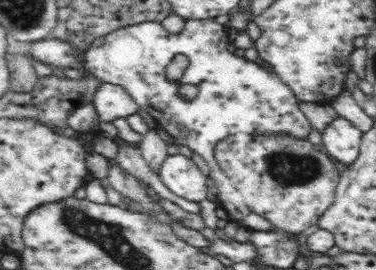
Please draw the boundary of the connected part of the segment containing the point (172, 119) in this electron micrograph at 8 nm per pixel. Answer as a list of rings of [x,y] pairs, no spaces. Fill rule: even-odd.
[[[213,18],[205,20],[186,20],[186,29],[179,35],[170,34],[158,22],[145,22],[145,24],[135,24],[127,26],[122,30],[117,30],[105,37],[100,37],[84,54],[84,60],[79,63],[79,53],[73,51],[73,47],[57,39],[45,39],[37,42],[30,42],[30,48],[27,56],[37,58],[39,62],[45,62],[47,66],[58,68],[79,68],[84,66],[96,78],[103,83],[118,84],[133,96],[133,99],[140,105],[140,110],[148,112],[155,118],[158,126],[161,126],[173,136],[176,136],[180,142],[189,146],[192,152],[198,152],[205,160],[210,169],[210,177],[215,180],[219,189],[218,200],[221,213],[227,219],[236,221],[240,225],[256,230],[278,230],[271,222],[265,220],[262,216],[257,216],[242,200],[238,190],[232,184],[227,174],[222,171],[221,166],[215,160],[215,148],[221,140],[233,134],[249,134],[255,136],[268,132],[291,133],[301,140],[307,138],[311,130],[309,120],[299,109],[299,103],[296,103],[296,97],[292,90],[283,83],[277,74],[267,71],[267,66],[260,62],[247,62],[243,58],[233,56],[227,50],[227,42],[231,42],[232,36],[226,26],[219,25],[213,21]],[[177,54],[185,54],[191,61],[189,67],[179,80],[171,82],[167,79],[167,66],[173,62]],[[191,84],[197,88],[197,96],[187,100],[181,96],[179,88]]]

